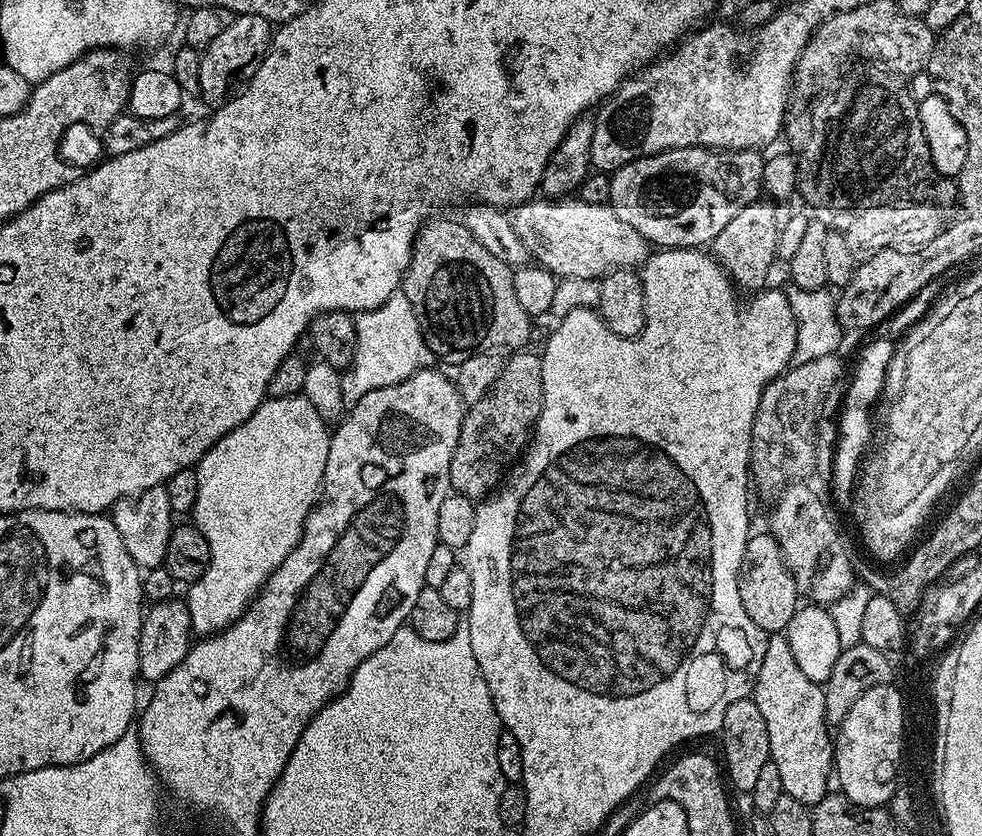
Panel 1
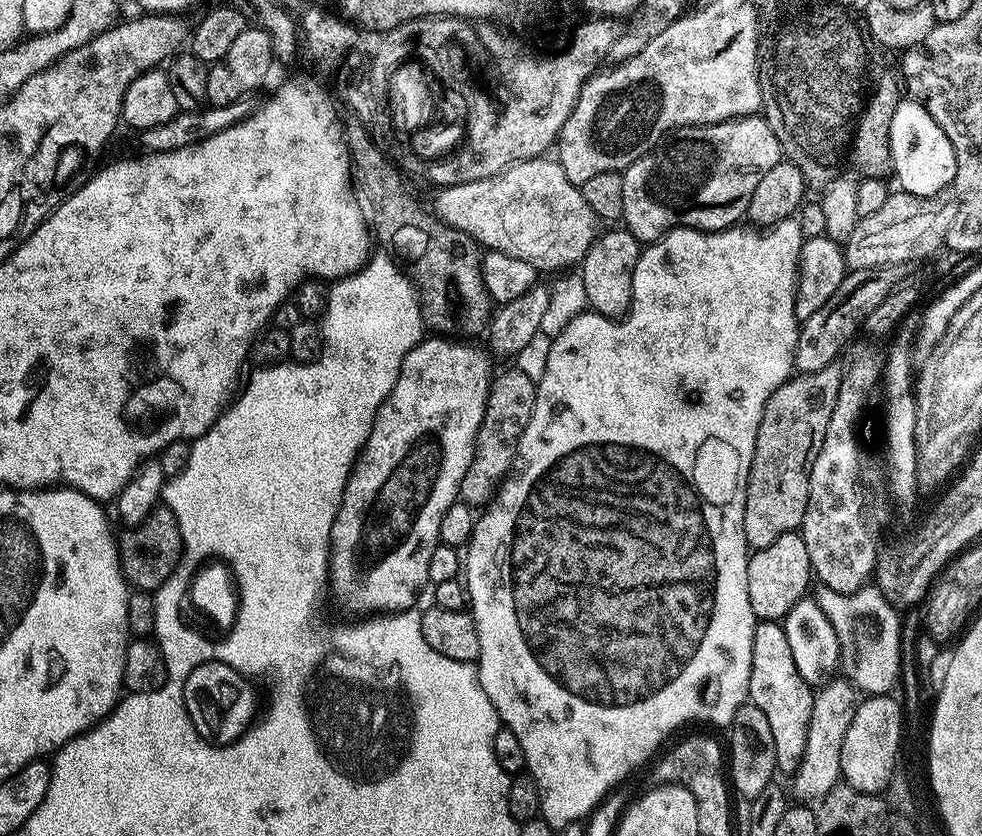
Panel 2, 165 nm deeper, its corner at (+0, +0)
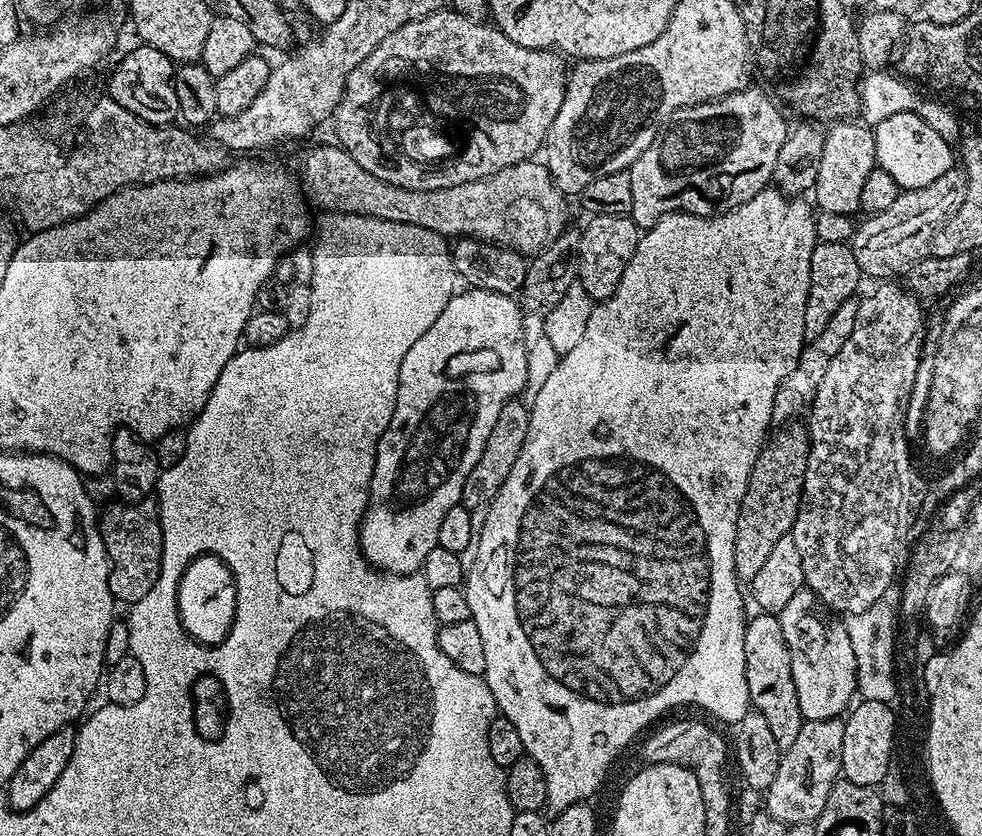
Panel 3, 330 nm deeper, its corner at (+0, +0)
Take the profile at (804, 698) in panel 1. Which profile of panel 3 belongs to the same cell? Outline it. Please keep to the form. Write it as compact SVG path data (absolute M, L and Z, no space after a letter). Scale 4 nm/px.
M756 614L744 625L744 649L746 650L746 686L751 707L766 718L774 742L783 750L798 738L805 719L798 706L798 690L794 690L794 674L790 666L790 650L782 634L779 615Z

